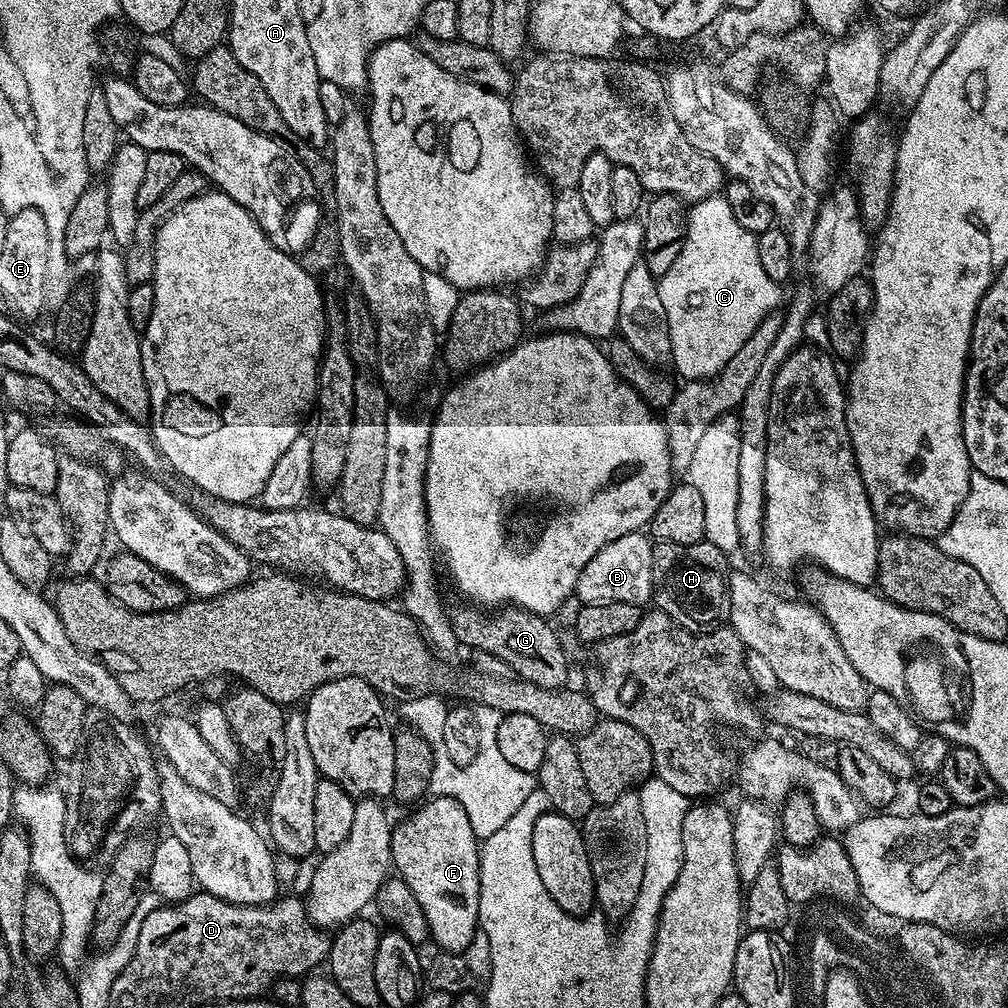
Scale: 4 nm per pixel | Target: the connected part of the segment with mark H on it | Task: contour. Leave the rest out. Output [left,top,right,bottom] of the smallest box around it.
[652,542,730,632]

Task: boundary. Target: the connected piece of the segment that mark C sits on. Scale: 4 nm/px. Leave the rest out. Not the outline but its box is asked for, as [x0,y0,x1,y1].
[658,194,782,381]

